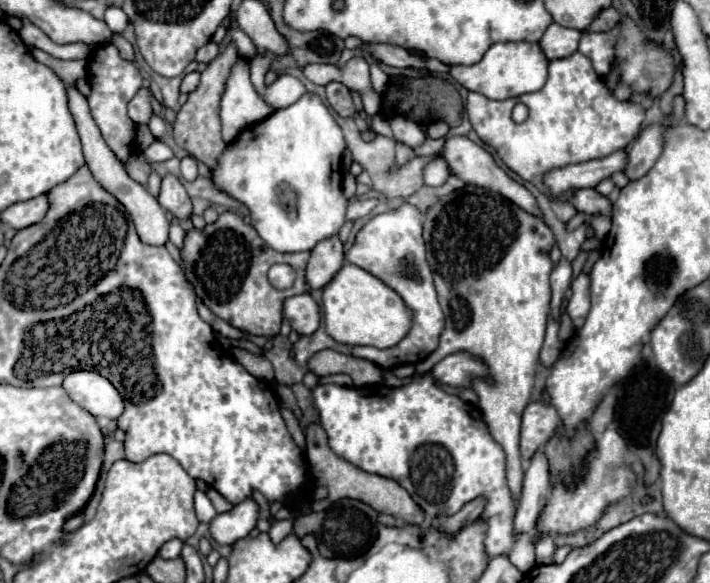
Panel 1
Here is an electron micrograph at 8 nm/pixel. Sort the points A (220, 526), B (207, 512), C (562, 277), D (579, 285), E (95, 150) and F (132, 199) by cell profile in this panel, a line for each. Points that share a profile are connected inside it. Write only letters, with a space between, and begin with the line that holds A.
A
B
C
D
E F

